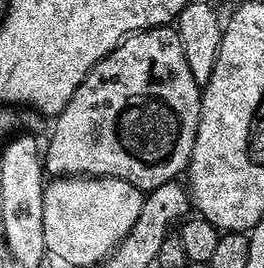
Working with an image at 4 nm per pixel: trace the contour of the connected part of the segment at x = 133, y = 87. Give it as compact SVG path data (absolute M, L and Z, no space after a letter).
M176 28L142 29L140 33L129 34L85 76L83 83L79 83L75 95L71 95L67 107L63 107L63 111L58 113L52 122L53 134L49 137L49 146L45 145L43 149L44 172L53 177L118 177L142 191L154 189L168 181L178 180L186 172L189 156L195 147L201 110L201 90L202 86L195 83L195 75L191 75L191 67L187 67L187 59L183 55L183 43L179 43Z

